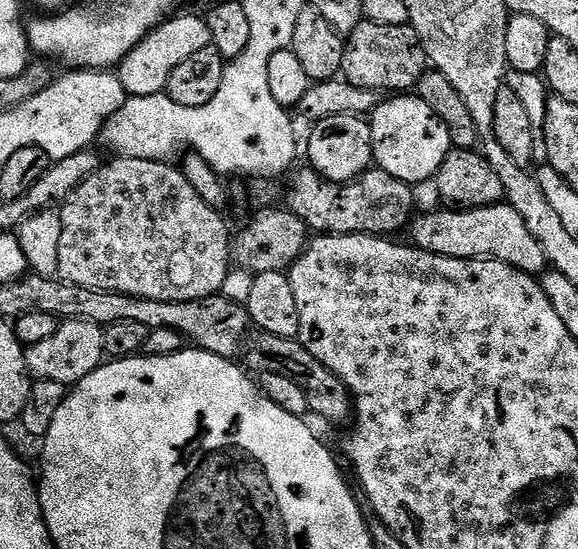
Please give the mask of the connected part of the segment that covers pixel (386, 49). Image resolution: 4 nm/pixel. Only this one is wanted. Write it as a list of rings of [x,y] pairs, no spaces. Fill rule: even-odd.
[[[361,21],[354,31],[348,32],[341,75],[351,85],[359,85],[359,89],[371,89],[378,93],[409,93],[425,76],[426,70],[425,51],[411,26],[375,25]]]

